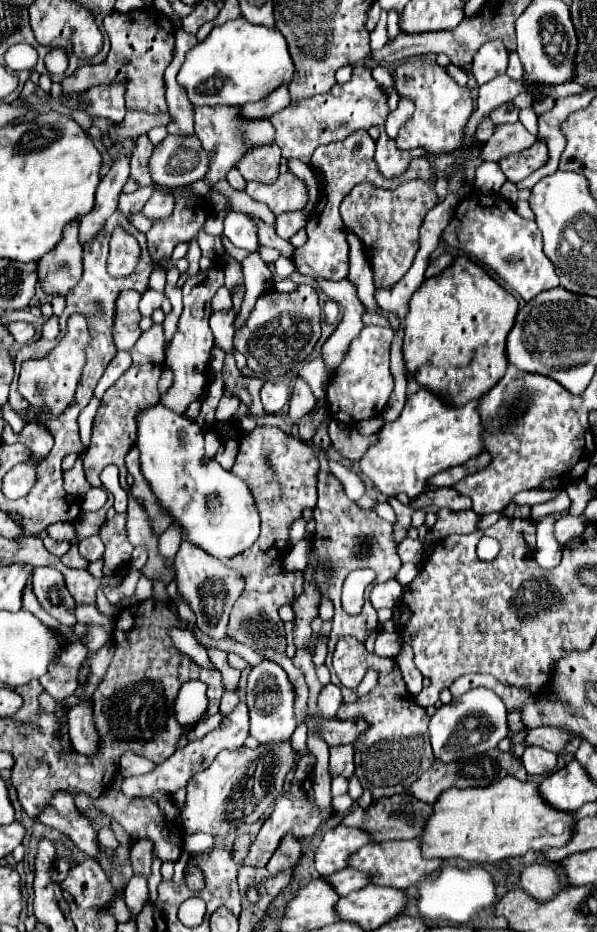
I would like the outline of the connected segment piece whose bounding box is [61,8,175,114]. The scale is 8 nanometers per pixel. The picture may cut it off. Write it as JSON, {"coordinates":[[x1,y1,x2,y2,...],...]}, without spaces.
{"coordinates":[[133,10,127,14,111,12,105,16,105,30,111,40,109,56,99,66,81,66,71,76,67,76,61,86,63,94,71,96,75,92,85,92,91,86,99,84,125,84,125,102,127,110,141,110,149,114,167,112,165,104,165,82,163,72,171,62,175,36,173,24,169,18,161,16,157,10]]}

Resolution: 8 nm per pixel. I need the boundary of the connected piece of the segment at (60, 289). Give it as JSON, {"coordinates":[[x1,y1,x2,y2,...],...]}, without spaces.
{"coordinates":[[77,226,67,228,63,240,55,246,55,252,49,252,39,260,39,280,45,292,65,296,69,288,79,282,81,276,81,248,77,240]]}

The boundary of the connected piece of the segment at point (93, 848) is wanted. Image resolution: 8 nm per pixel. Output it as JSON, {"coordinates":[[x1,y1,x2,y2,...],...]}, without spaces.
{"coordinates":[[59,794,51,800,51,808,39,816,39,820,71,838,71,842,81,850,85,856,99,860,101,850,97,844,97,832,93,828,93,820,87,816,79,816,79,810,75,808,71,796]]}

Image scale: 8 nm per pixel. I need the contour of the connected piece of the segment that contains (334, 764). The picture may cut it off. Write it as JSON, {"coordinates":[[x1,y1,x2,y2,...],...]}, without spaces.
{"coordinates":[[339,744,339,746,331,746,329,748,331,756,329,756,329,776,337,778,351,778,353,776,353,744]]}

